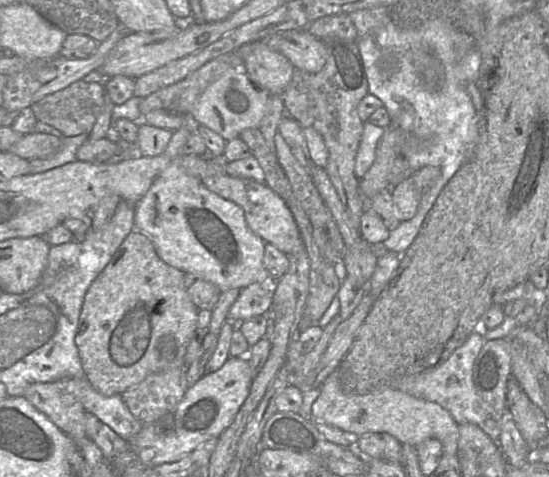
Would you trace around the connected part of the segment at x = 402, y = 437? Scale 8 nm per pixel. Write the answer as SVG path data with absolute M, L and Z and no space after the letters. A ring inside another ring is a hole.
M338 369L332 372L321 386L321 393L311 405L312 417L339 428L353 437L364 433L387 433L401 444L417 447L423 441L438 439L443 455L457 455L459 424L438 403L416 398L392 387L384 387L368 393L346 392L341 386Z

